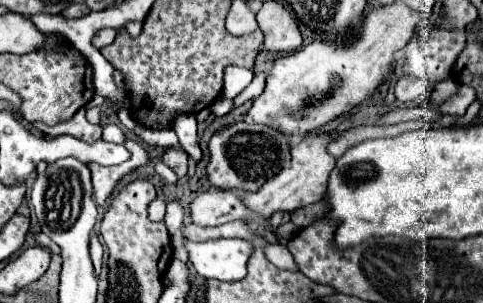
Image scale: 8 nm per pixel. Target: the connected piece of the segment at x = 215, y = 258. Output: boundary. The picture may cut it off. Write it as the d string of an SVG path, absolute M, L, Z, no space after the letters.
M185 239L185 249L195 271L207 279L239 281L245 277L251 245L243 239L215 239L193 243Z

